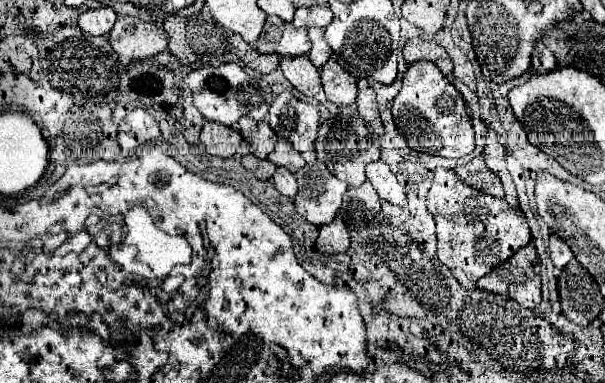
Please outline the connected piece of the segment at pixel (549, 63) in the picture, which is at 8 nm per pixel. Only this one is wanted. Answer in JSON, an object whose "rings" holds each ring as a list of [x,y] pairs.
{"rings":[[[541,48],[541,52],[539,52],[539,58],[541,58],[541,66],[543,66],[543,72],[551,72],[553,68],[557,68],[559,64],[557,64],[557,60],[555,60],[555,56],[547,50],[547,48]]]}

